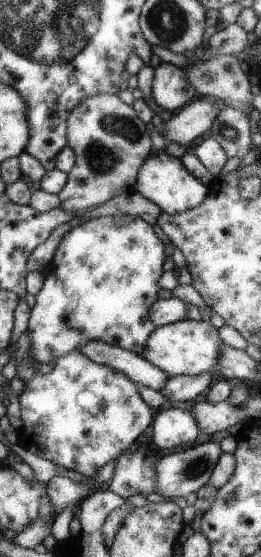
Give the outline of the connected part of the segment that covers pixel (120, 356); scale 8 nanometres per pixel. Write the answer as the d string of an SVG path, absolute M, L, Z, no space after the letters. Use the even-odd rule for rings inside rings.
M87 342L79 350L98 364L108 365L155 392L163 389L170 375L143 359L139 354L103 342Z

